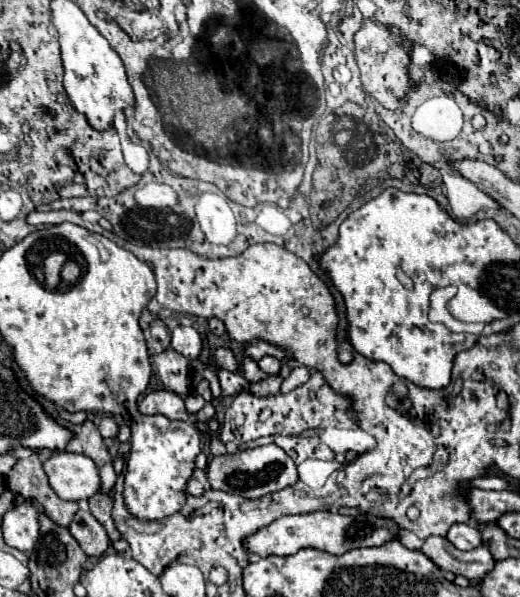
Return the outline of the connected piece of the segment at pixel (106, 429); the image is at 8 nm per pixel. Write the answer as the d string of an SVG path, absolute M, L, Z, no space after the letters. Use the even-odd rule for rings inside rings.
M103 416L99 420L99 432L103 438L115 438L117 436L117 422L113 420L113 416Z

